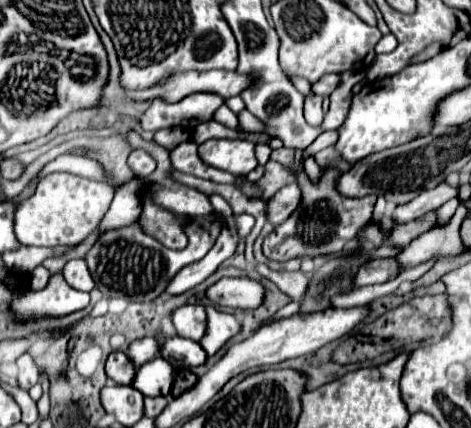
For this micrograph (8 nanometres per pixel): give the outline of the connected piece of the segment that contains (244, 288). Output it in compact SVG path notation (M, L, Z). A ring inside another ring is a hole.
M223 277L205 291L207 299L221 307L255 309L261 305L265 289L249 277Z

